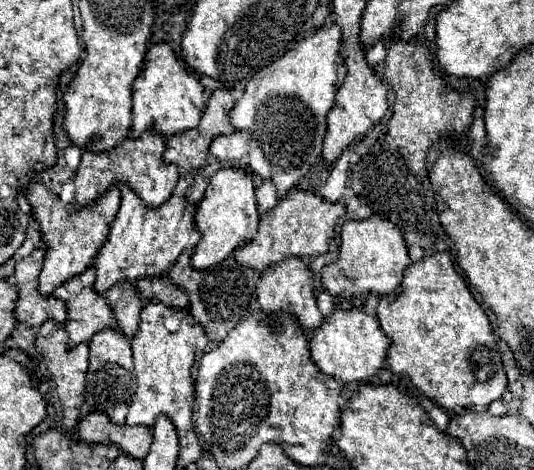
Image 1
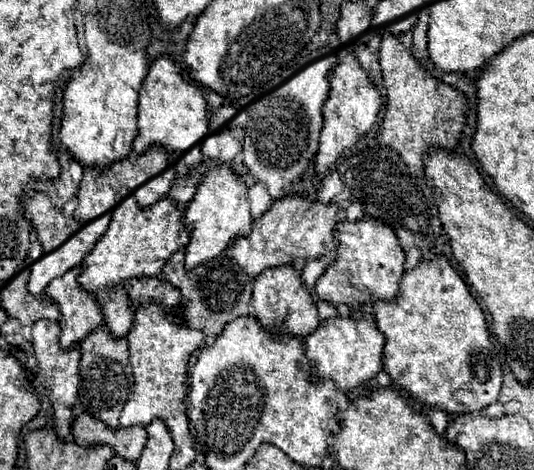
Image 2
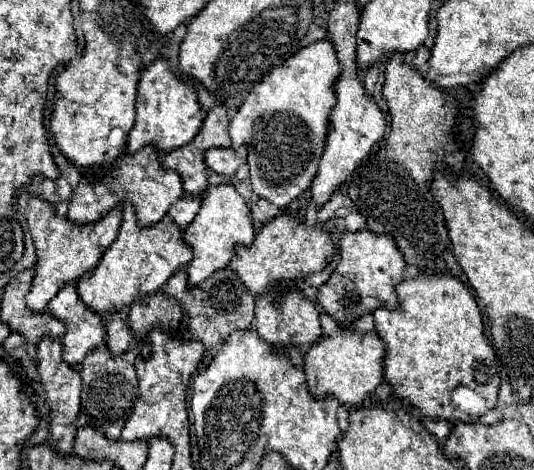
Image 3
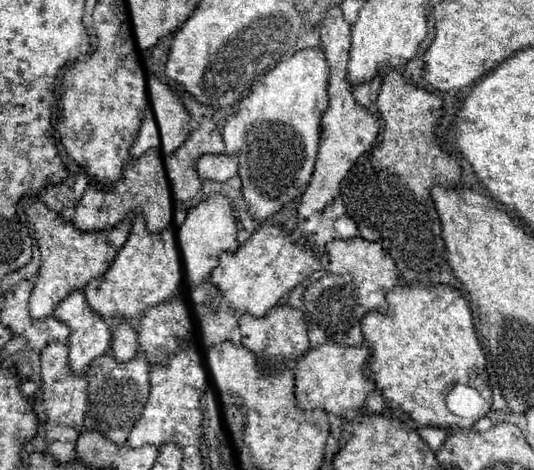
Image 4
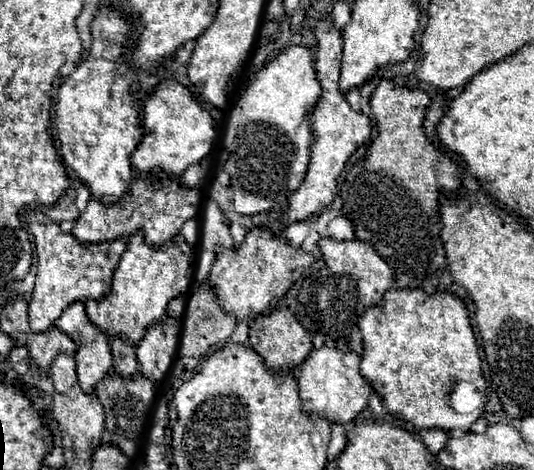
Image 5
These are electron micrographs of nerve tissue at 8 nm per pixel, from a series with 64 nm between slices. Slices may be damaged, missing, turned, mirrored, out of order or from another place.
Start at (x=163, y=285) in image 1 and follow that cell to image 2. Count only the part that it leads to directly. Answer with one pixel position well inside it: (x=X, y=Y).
(x=142, y=289)

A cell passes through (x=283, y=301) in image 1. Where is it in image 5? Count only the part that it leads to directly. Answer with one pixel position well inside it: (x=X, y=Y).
(x=280, y=337)

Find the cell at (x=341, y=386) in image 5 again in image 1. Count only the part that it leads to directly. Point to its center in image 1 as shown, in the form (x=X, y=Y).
(x=350, y=345)

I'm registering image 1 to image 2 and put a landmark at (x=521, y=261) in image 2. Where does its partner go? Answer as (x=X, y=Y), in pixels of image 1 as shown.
(x=523, y=264)

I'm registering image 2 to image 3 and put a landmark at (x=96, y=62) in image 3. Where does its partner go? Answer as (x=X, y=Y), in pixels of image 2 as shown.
(x=99, y=68)

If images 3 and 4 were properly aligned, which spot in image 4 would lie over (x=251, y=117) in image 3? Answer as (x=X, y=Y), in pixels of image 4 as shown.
(x=244, y=119)

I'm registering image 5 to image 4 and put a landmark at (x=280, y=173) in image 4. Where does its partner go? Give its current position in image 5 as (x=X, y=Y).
(x=271, y=166)

